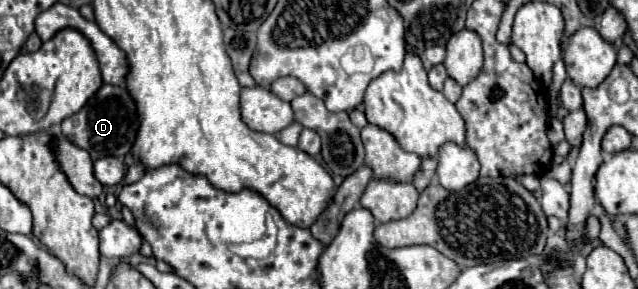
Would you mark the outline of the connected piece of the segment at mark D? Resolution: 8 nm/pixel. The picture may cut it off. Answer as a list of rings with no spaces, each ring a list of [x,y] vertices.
[[[103,84],[93,98],[73,116],[65,118],[61,122],[61,132],[79,148],[87,150],[93,160],[103,158],[103,156],[115,156],[115,158],[125,158],[137,138],[139,132],[139,114],[135,100],[131,98],[129,90],[125,86],[113,86],[113,84]]]

